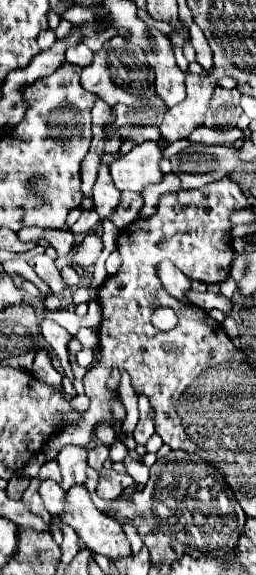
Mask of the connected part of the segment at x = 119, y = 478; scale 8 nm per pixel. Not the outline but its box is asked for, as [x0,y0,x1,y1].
[98,468,134,499]

